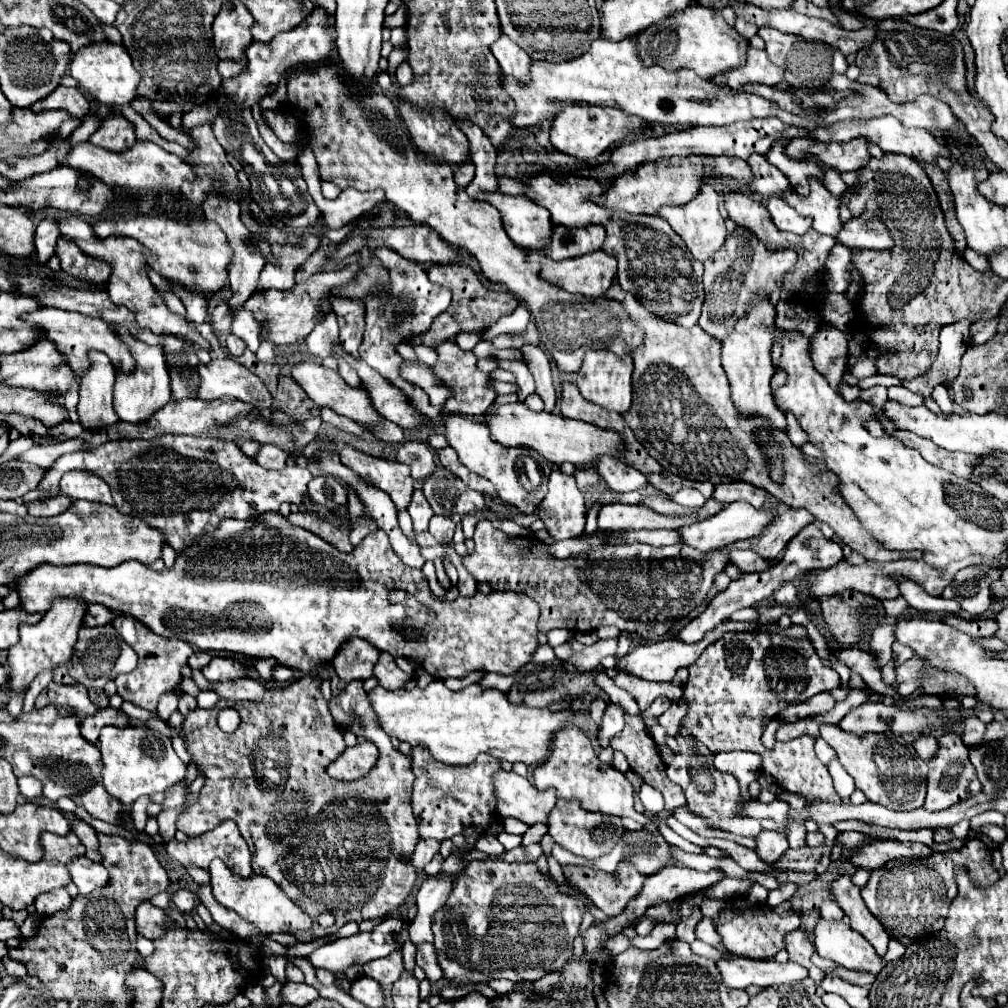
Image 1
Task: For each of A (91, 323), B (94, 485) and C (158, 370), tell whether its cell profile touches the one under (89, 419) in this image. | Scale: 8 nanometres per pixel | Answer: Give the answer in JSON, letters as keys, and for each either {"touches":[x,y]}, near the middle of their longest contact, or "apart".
{"A":{"touches":[104,354]},"B":"apart","C":{"touches":[113,398]}}

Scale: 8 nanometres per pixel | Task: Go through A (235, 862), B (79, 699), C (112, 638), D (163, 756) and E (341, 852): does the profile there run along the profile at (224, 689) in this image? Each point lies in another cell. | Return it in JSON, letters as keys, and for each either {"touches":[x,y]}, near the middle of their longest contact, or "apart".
{"A":"apart","B":"apart","C":"apart","D":"apart","E":{"touches":[247,699]}}

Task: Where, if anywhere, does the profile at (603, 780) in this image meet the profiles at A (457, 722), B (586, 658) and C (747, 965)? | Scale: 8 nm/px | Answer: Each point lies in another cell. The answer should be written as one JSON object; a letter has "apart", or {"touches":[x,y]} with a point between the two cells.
{"A":{"touches":[549,743]},"B":"apart","C":"apart"}

